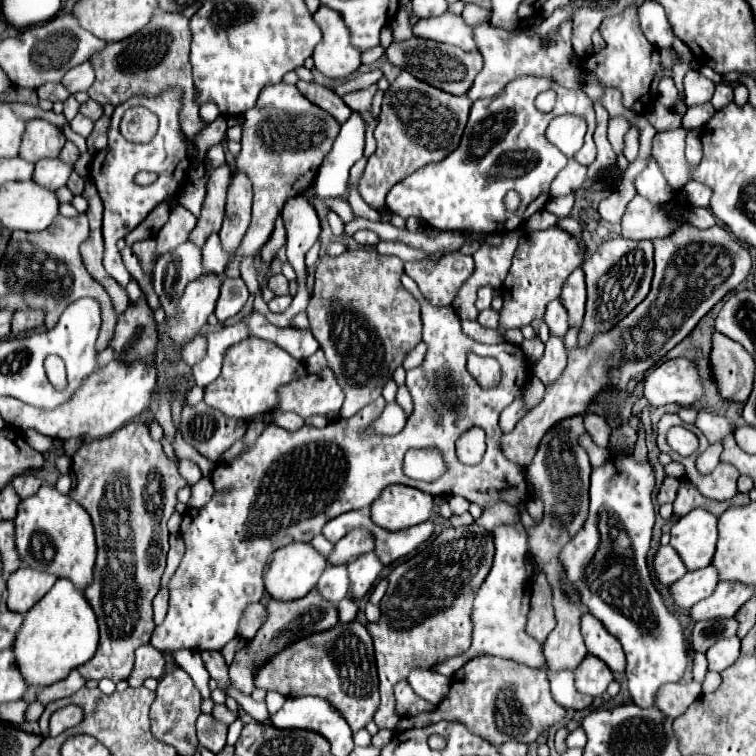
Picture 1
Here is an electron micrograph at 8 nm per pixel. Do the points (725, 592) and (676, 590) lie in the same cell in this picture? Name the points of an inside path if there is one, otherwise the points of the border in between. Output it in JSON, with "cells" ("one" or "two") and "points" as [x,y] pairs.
{"cells":"two","points":[[686,611],[700,601],[703,601],[707,596],[710,596],[715,591],[718,581]]}

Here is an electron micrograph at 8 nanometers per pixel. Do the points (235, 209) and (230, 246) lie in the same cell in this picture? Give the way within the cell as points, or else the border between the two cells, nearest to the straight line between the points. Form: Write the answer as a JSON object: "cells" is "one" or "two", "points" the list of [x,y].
{"cells":"one","points":[[233,226]]}

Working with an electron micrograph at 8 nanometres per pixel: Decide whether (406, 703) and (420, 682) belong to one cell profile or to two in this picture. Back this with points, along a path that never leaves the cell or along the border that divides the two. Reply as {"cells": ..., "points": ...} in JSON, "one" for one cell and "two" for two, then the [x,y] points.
{"cells":"two","points":[[406,680],[411,685],[411,688],[413,688],[413,690],[419,696],[421,696],[421,698],[424,698],[425,700],[437,705]]}

